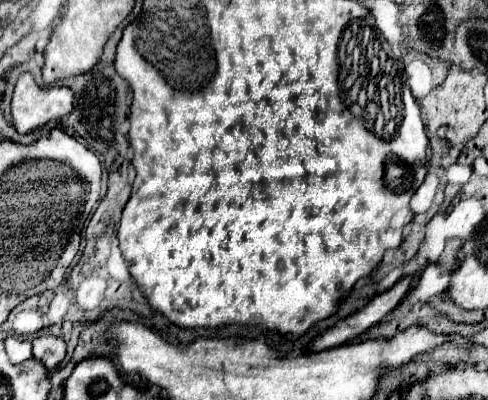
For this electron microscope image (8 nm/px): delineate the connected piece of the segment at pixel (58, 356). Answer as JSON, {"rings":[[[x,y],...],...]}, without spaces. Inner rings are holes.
{"rings":[[[37,336],[33,338],[33,356],[41,360],[47,368],[57,368],[67,354],[67,344],[57,336]]]}

